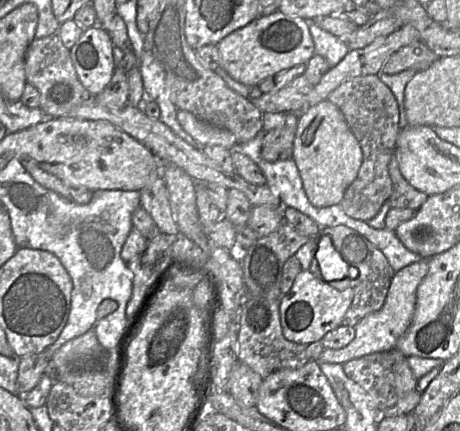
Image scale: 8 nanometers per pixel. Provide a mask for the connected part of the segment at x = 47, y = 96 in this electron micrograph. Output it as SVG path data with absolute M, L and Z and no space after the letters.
M57 33L43 38L34 38L26 50L25 59L25 76L27 83L36 87L40 93L39 108L49 118L63 118L76 106L83 104L91 99L92 95L80 82L76 70L73 66L70 56L70 49L64 46Z

